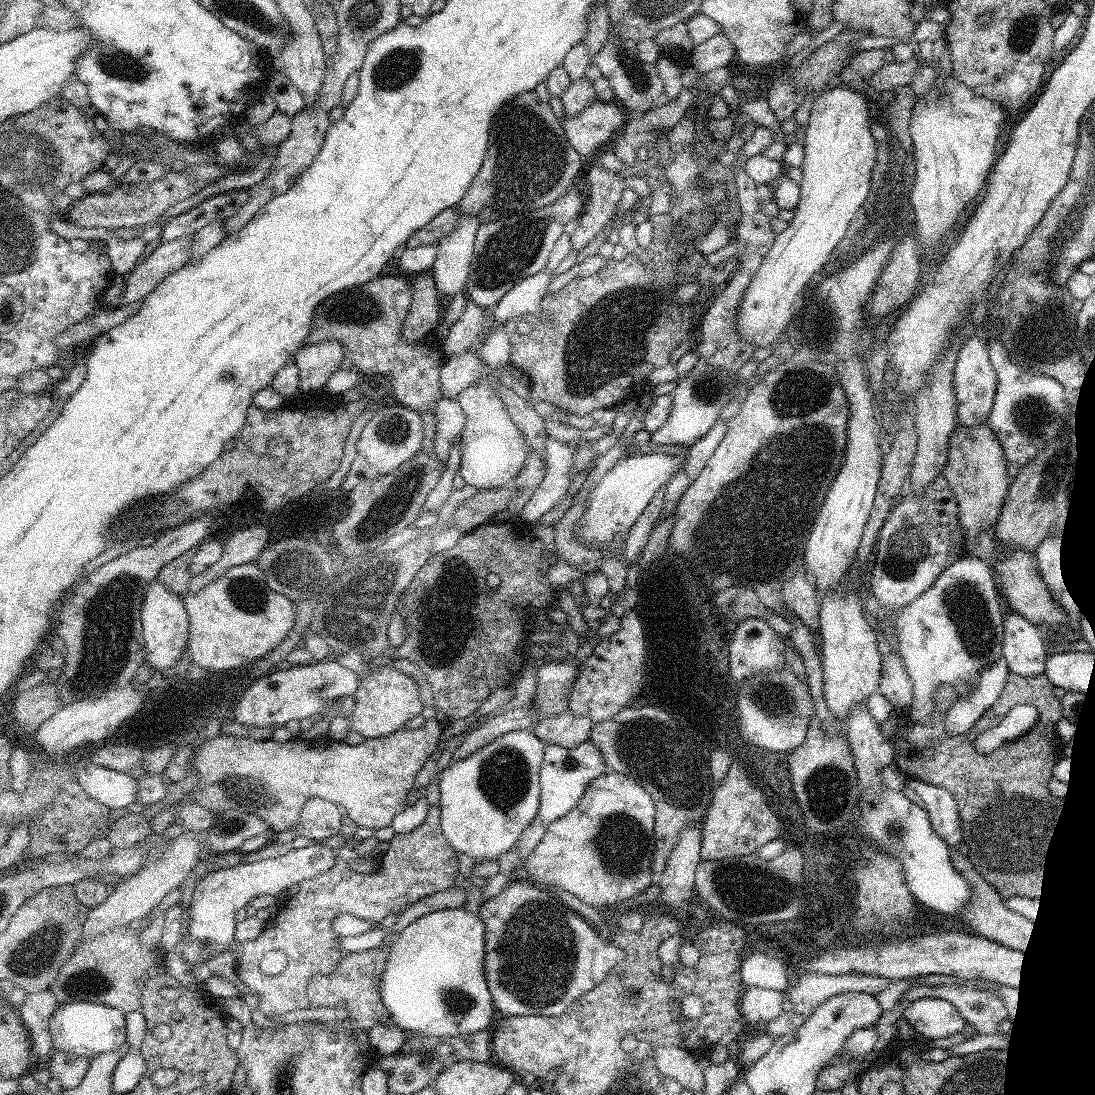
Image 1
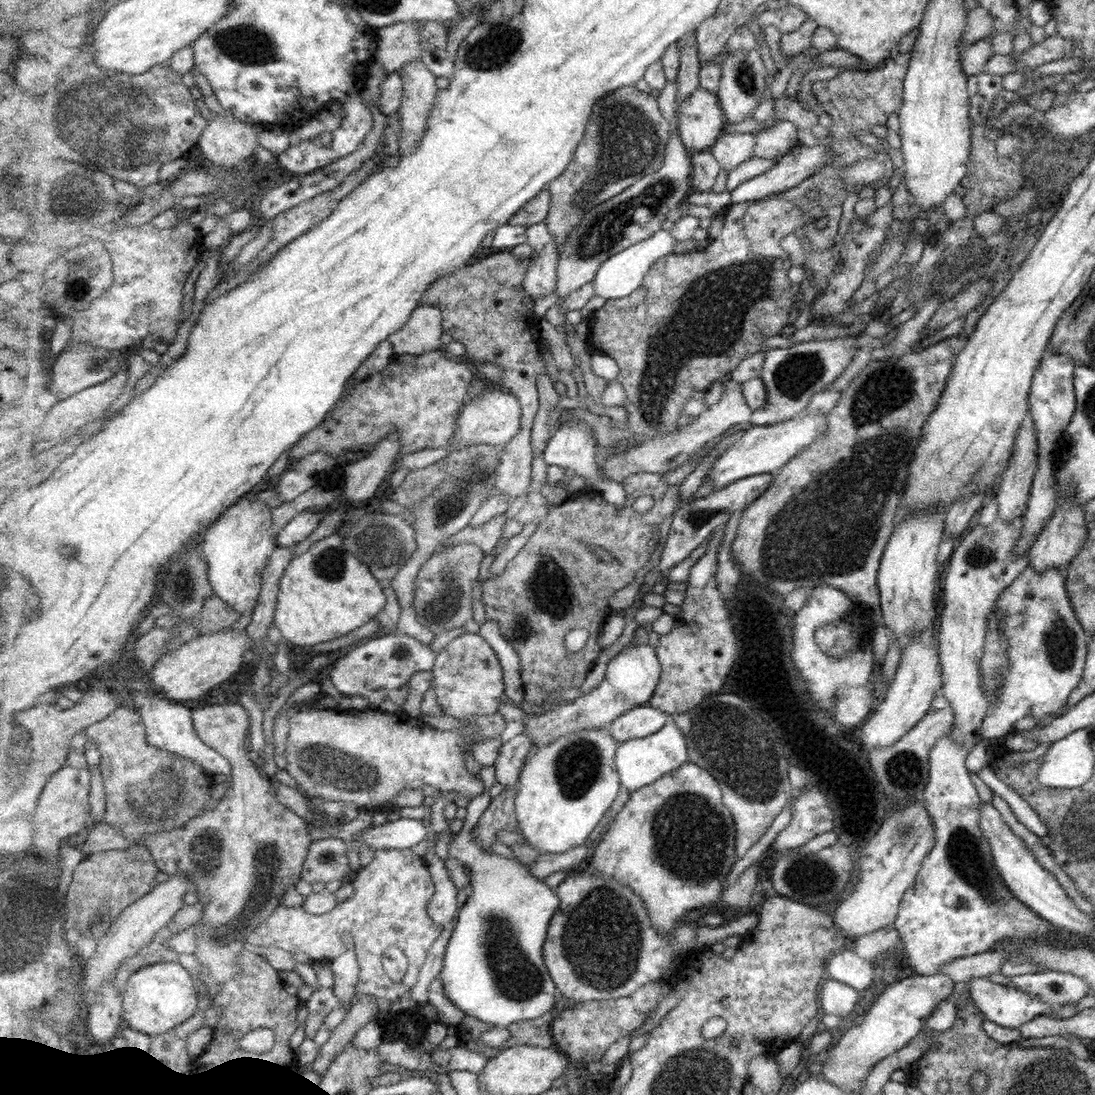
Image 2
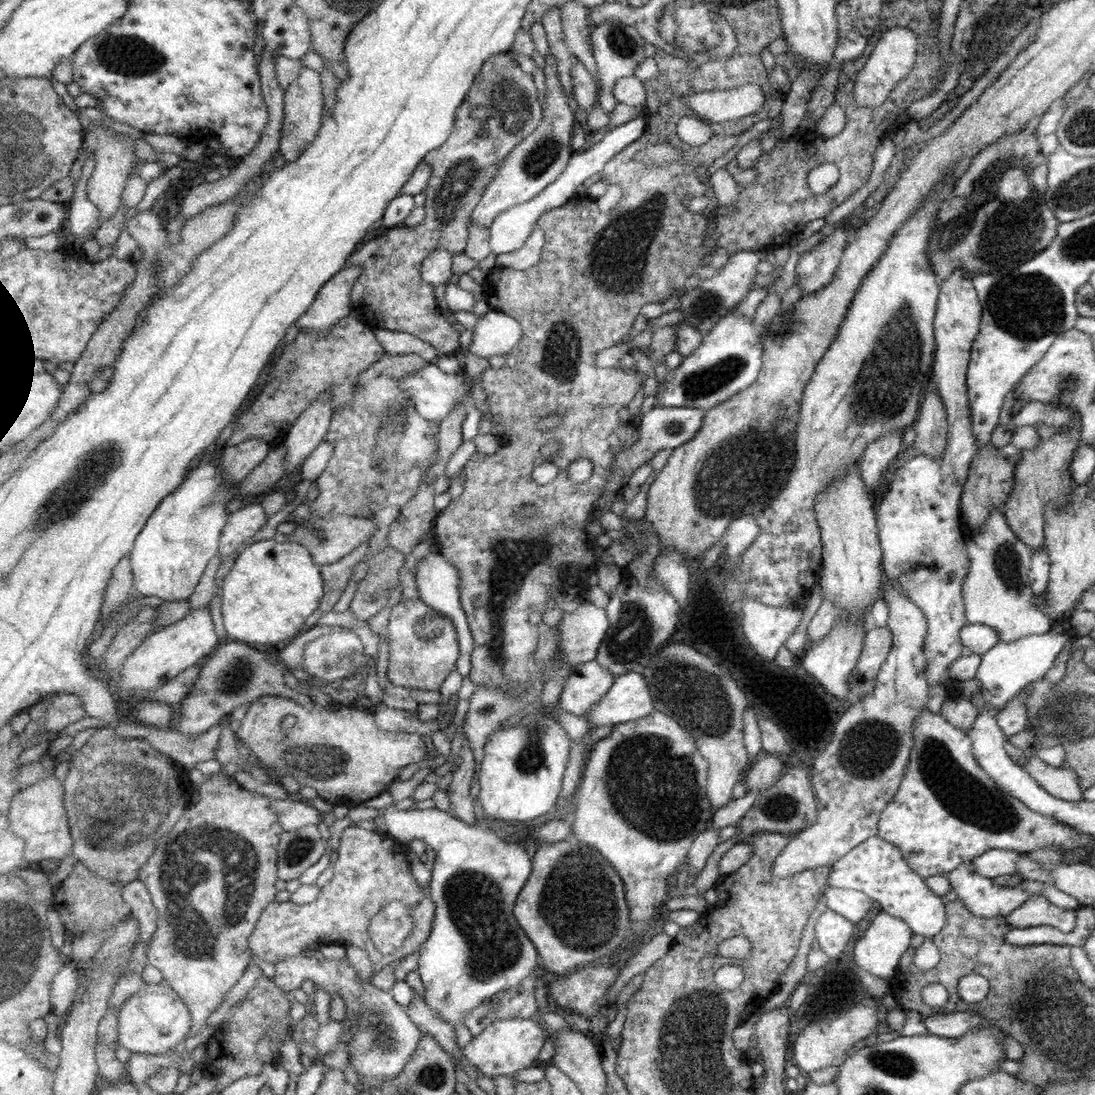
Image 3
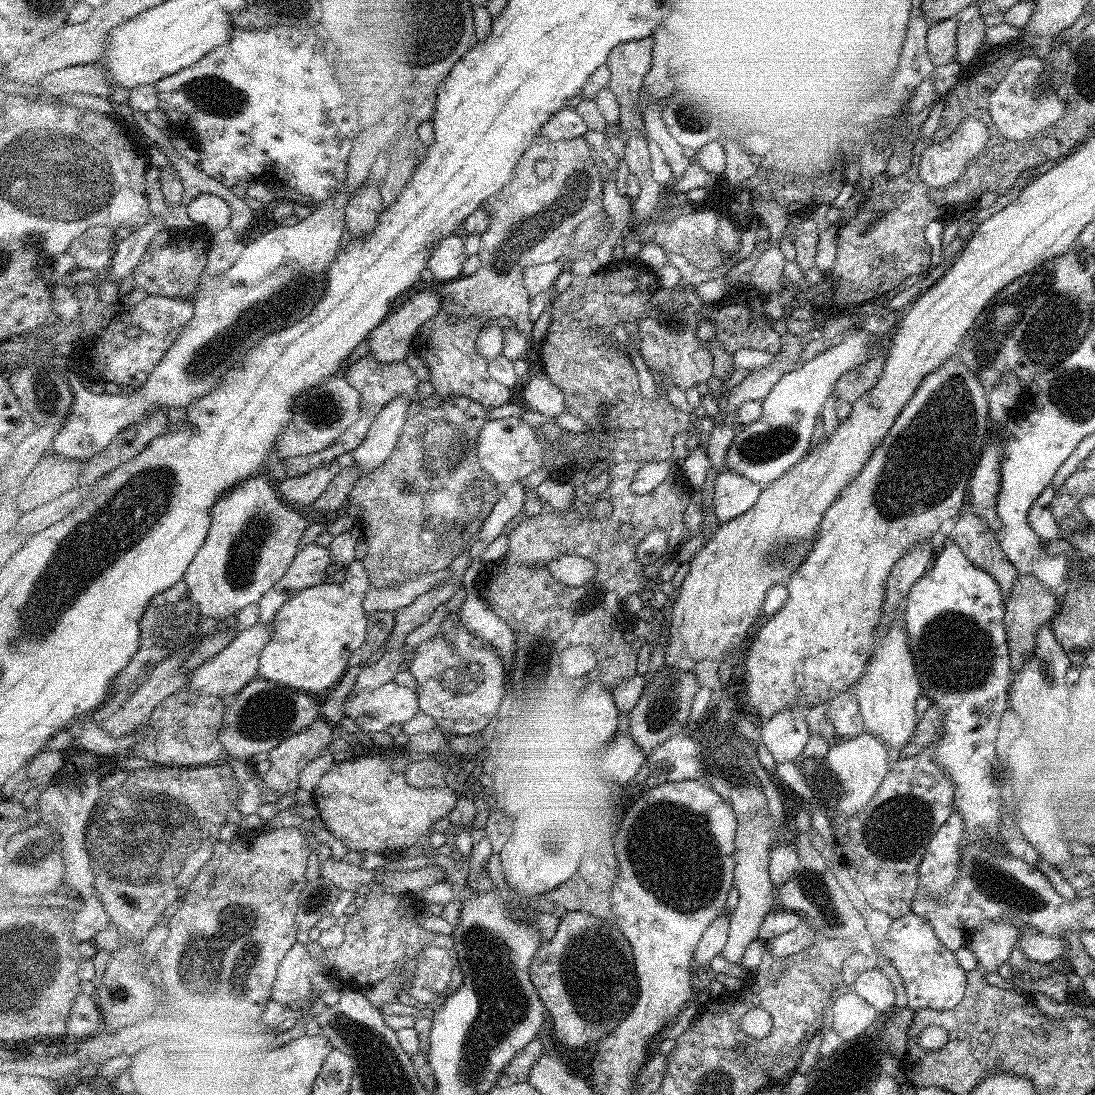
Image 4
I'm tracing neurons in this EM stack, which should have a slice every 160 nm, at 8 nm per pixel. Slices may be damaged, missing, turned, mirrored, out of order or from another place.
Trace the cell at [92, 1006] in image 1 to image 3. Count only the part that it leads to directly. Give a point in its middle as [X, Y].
[156, 1019]

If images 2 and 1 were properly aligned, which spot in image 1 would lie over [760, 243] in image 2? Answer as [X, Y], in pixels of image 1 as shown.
[671, 259]

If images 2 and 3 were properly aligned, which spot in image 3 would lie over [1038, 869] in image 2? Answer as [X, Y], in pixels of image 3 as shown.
[1005, 766]

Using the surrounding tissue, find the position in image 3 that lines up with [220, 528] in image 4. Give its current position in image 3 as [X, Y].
[178, 491]

